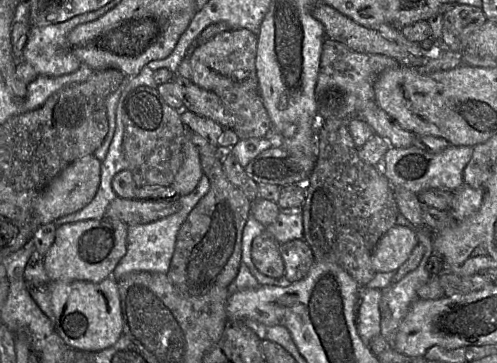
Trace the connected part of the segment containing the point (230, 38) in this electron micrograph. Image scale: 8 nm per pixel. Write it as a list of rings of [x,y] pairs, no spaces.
[[[246,28],[218,33],[206,43],[199,45],[189,56],[191,81],[199,87],[213,92],[245,80],[252,80],[258,84],[256,71],[257,43],[257,34]]]

